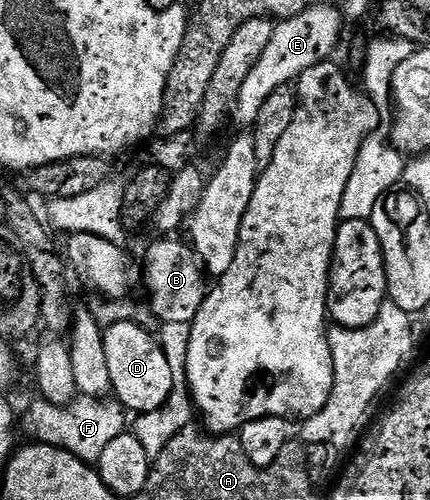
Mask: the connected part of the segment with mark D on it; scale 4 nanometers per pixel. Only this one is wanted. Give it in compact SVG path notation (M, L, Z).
M133 320L113 323L103 330L104 353L107 354L108 373L112 380L111 390L125 410L138 415L158 409L174 388L168 359L164 356L159 340L150 334L147 328Z

